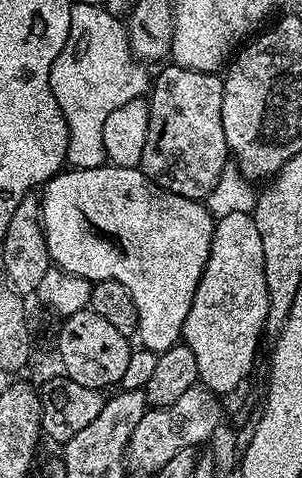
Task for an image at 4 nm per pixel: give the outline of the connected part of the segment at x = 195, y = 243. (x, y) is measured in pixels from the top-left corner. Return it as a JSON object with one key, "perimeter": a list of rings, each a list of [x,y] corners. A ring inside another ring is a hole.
{"perimeter":[[[103,165],[96,169],[63,169],[57,175],[53,175],[44,184],[40,191],[40,202],[42,204],[42,228],[44,229],[44,241],[48,245],[48,253],[53,266],[61,271],[67,271],[69,275],[84,277],[91,284],[100,281],[120,281],[128,293],[132,293],[132,305],[136,305],[138,314],[138,329],[136,339],[139,339],[145,350],[161,353],[174,346],[182,337],[182,325],[188,315],[188,309],[192,303],[192,297],[196,291],[196,285],[204,271],[204,265],[208,259],[212,237],[214,236],[215,216],[211,215],[210,208],[205,202],[188,197],[180,197],[176,193],[166,191],[158,187],[143,171],[137,167],[111,167]]]}

